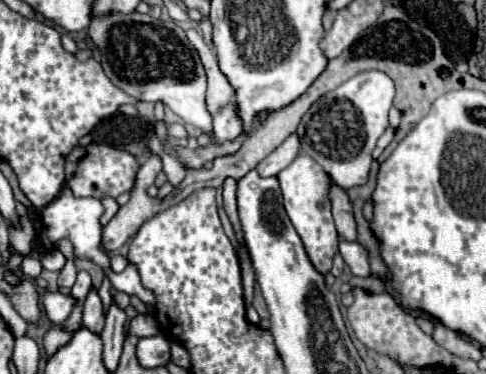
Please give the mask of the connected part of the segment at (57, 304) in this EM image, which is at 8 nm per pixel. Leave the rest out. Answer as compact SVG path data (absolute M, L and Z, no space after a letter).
M46 292L42 298L42 306L44 306L44 314L48 316L48 320L52 324L60 324L72 312L74 298L60 294L60 292Z

